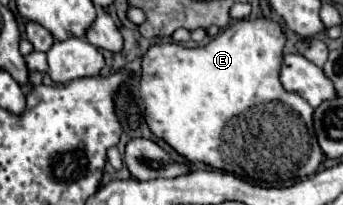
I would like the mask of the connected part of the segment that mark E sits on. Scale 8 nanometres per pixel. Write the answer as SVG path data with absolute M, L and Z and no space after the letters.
M242 19L236 21L234 25L222 29L214 39L210 39L206 45L200 47L182 47L174 41L160 41L148 47L148 51L142 55L142 77L140 77L140 97L144 101L146 107L146 123L152 129L152 133L160 139L164 139L172 149L176 149L178 155L184 155L188 161L192 163L208 163L214 165L222 171L234 171L236 175L242 175L246 179L254 179L254 181L266 181L266 183L276 183L276 181L288 181L294 177L306 177L316 173L324 153L318 145L316 133L314 133L314 109L308 105L306 99L302 99L298 93L286 93L286 89L282 89L280 83L280 69L282 69L282 53L284 53L284 45L286 45L286 33L280 27L278 21L272 19Z

